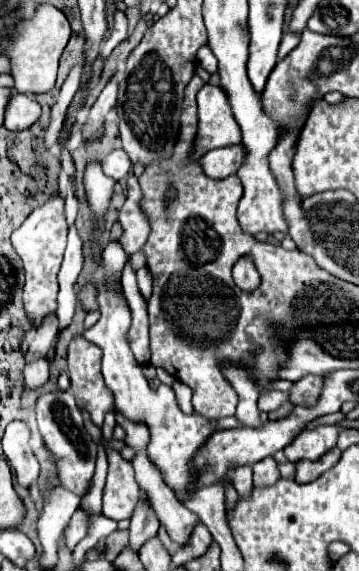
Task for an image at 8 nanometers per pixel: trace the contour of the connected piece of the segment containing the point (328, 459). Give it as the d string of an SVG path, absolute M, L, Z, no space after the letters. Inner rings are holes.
M334 447L334 449L330 449L328 453L324 453L316 461L306 461L306 459L304 461L298 461L296 463L294 481L298 481L298 483L310 483L310 481L318 479L324 471L328 471L338 459L340 459L340 449Z

